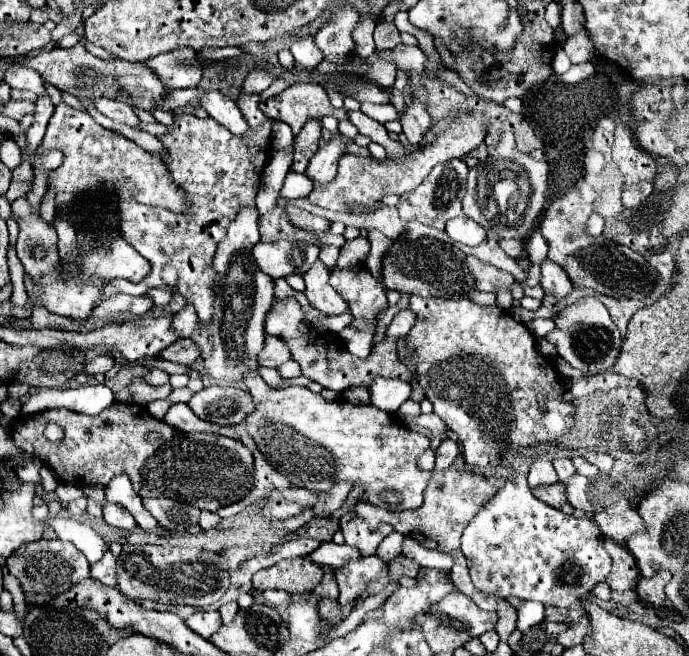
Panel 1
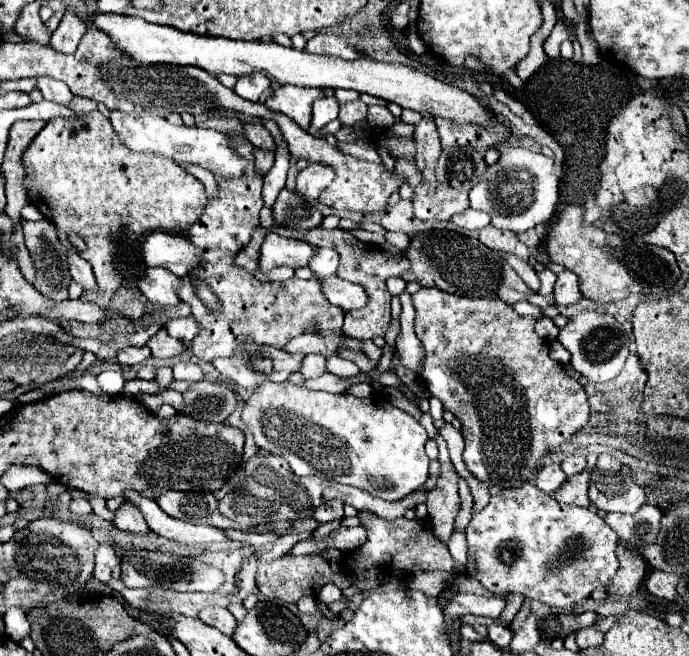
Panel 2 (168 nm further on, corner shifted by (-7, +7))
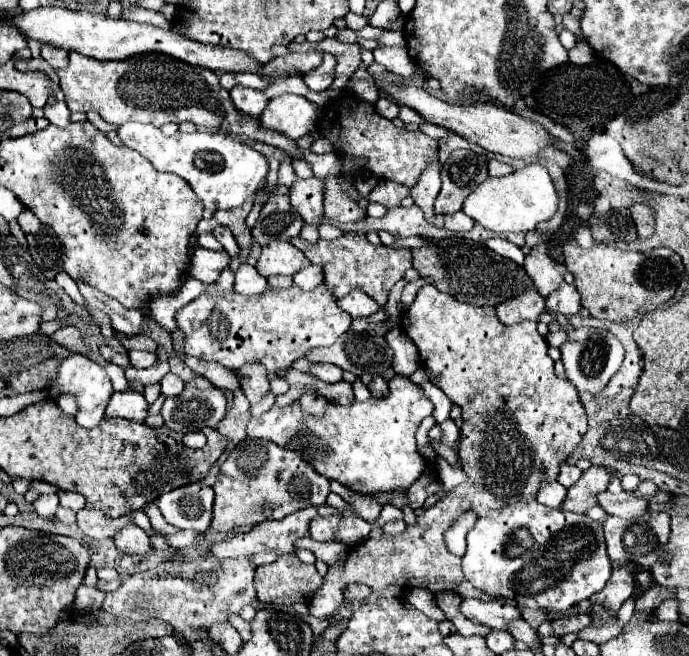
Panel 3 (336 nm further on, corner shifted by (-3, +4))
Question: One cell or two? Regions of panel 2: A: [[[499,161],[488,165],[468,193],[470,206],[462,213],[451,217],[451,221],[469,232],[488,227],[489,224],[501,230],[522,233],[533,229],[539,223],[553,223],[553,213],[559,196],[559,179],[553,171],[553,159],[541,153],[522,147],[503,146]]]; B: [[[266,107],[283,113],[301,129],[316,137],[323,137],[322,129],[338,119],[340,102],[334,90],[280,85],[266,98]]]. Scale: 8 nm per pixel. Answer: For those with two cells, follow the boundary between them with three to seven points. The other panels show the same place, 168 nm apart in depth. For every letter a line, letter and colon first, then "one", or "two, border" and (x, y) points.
A: two, border (470, 206), (484, 211), (489, 216), (490, 223)
B: two, border (326, 90), (325, 94), (312, 104), (310, 122), (305, 129)

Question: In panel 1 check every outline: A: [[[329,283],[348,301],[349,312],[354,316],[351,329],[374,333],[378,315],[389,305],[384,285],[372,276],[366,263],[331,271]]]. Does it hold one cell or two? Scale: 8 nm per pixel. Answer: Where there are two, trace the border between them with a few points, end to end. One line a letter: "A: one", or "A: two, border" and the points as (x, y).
A: one

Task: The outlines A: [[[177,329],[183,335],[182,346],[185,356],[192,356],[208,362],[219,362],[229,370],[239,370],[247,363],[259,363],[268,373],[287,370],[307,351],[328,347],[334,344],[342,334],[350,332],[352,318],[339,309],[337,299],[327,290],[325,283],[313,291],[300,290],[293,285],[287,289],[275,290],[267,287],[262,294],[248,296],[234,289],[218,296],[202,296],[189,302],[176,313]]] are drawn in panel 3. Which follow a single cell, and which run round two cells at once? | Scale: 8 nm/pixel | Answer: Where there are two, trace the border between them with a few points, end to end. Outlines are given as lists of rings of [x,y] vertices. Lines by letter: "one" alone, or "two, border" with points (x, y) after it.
A: one

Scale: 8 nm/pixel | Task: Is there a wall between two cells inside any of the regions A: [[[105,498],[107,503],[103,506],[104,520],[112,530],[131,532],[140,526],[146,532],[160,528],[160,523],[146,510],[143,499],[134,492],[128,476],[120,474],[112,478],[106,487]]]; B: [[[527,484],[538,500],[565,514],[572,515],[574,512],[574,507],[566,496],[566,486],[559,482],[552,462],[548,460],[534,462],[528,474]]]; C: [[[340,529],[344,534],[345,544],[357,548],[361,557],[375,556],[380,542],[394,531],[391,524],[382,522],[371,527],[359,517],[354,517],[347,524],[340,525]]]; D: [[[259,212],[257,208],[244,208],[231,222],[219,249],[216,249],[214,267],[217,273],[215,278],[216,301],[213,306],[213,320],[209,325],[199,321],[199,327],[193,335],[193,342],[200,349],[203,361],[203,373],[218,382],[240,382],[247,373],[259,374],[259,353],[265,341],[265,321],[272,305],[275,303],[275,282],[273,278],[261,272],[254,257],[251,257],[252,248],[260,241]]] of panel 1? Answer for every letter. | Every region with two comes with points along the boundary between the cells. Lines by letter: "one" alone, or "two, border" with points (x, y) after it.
A: two, border (107, 502), (111, 501), (121, 505), (133, 517), (137, 525)
B: two, border (558, 480), (556, 483), (530, 488)
C: one
D: one

